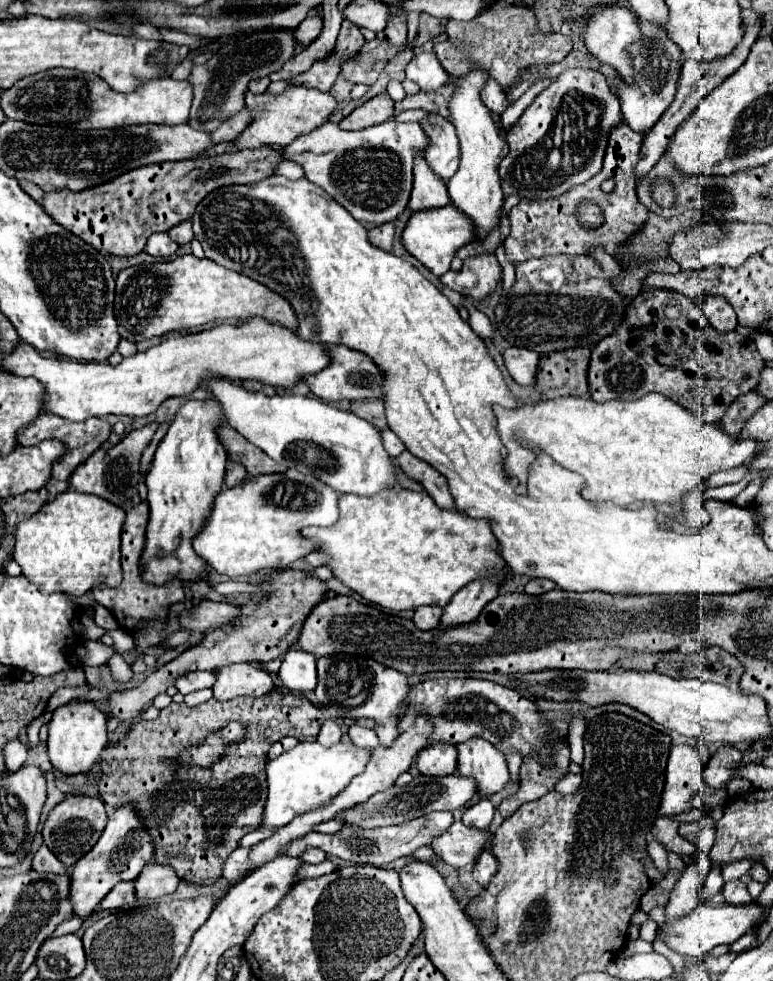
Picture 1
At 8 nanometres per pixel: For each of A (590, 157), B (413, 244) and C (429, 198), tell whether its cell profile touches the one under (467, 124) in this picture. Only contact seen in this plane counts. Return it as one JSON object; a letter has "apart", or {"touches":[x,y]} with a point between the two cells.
{"A":{"touches":[500,164]},"B":{"touches":[468,217]},"C":{"touches":[448,192]}}

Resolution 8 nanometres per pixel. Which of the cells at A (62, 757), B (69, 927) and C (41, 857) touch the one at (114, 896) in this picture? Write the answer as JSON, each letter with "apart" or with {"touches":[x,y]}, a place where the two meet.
{"A":"apart","B":"apart","C":"apart"}

